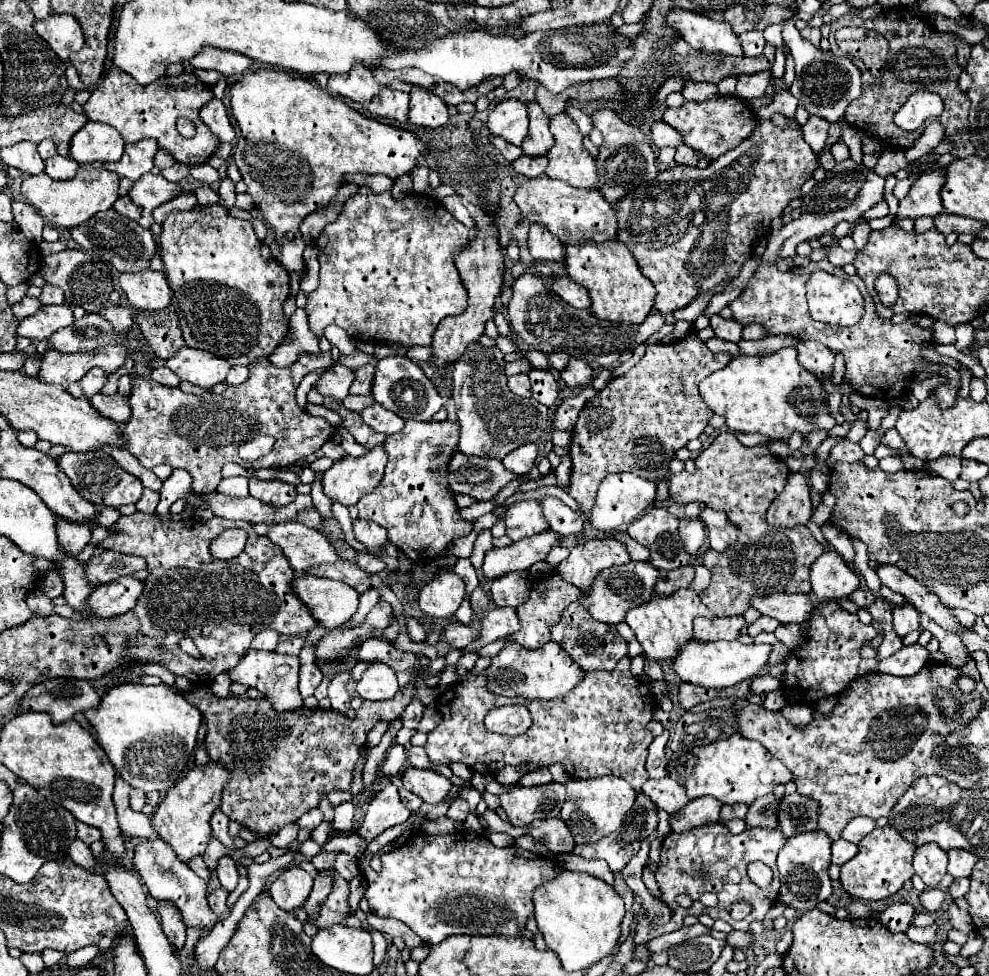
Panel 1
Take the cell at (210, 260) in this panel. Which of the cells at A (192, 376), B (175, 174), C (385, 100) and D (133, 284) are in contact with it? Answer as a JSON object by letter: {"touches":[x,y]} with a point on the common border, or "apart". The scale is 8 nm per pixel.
{"A":{"touches":[210,353]},"B":"apart","C":"apart","D":{"touches":[170,287]}}

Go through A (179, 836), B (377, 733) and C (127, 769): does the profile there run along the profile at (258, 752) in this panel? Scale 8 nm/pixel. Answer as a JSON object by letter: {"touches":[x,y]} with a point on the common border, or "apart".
{"A":{"touches":[228,780]},"B":{"touches":[370,730]},"C":{"touches":[192,704]}}

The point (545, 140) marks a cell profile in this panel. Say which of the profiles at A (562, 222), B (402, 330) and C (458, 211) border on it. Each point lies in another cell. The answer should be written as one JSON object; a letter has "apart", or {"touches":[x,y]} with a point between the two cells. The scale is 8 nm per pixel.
{"A":"apart","B":"apart","C":"apart"}

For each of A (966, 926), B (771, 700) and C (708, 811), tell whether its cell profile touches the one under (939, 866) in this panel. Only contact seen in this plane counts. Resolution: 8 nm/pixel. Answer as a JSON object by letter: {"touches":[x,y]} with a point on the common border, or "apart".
{"A":"apart","B":"apart","C":"apart"}

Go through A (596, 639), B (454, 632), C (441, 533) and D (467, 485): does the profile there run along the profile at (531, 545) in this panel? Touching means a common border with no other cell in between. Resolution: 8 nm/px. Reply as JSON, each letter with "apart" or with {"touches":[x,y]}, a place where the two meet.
{"A":"apart","B":"apart","C":"apart","D":"apart"}

